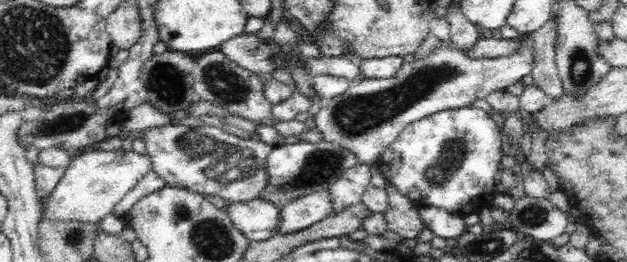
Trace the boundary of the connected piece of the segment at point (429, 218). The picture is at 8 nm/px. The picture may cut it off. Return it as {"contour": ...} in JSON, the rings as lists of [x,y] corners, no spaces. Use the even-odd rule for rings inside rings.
{"contour":[[[434,206],[420,207],[418,215],[422,223],[441,238],[455,238],[467,231],[467,226],[463,222],[463,215],[457,212],[447,212],[442,208]]]}

